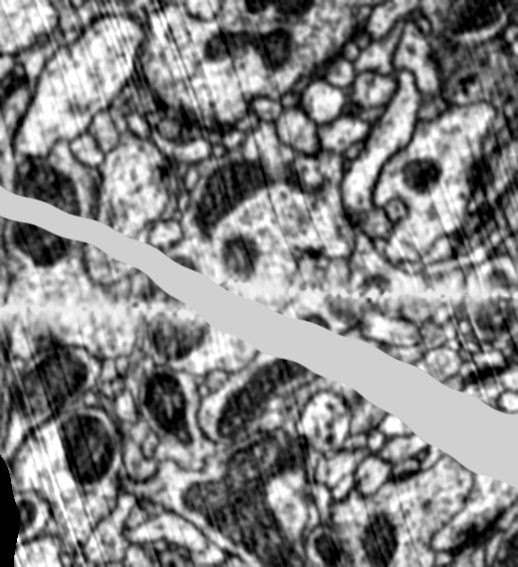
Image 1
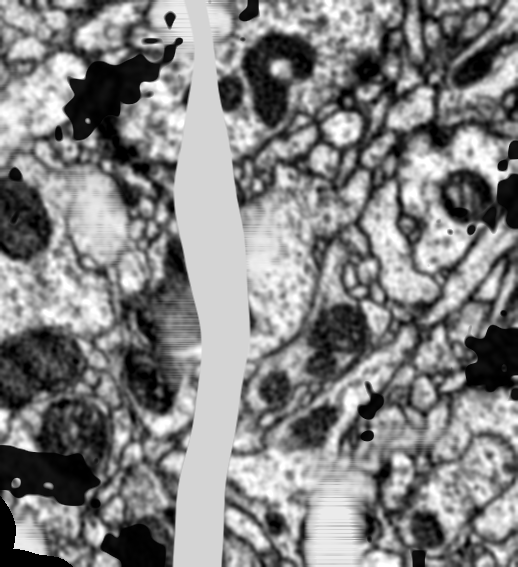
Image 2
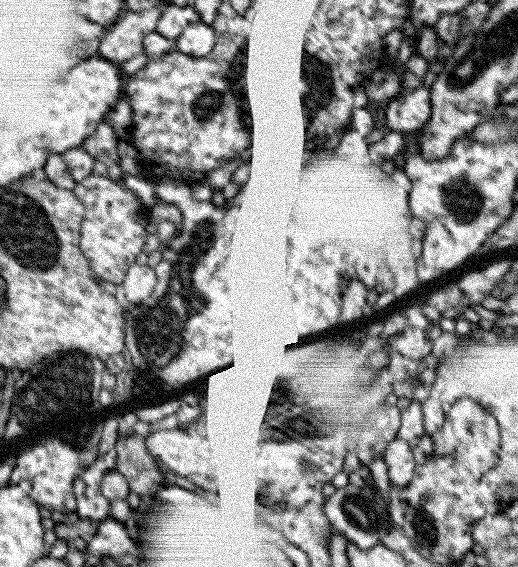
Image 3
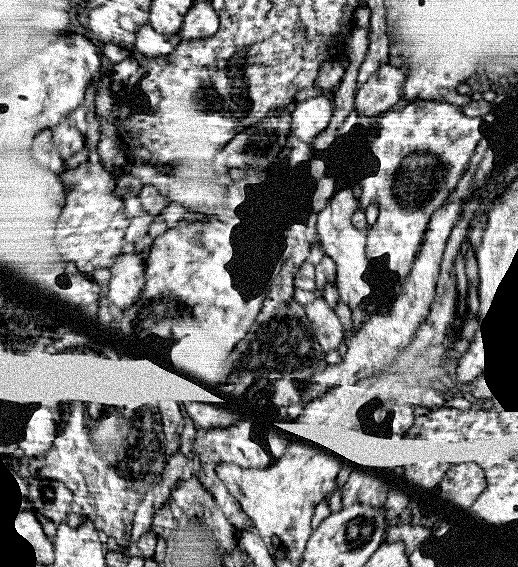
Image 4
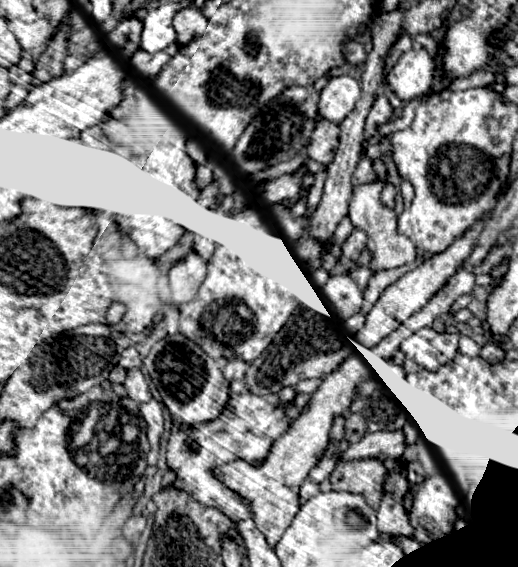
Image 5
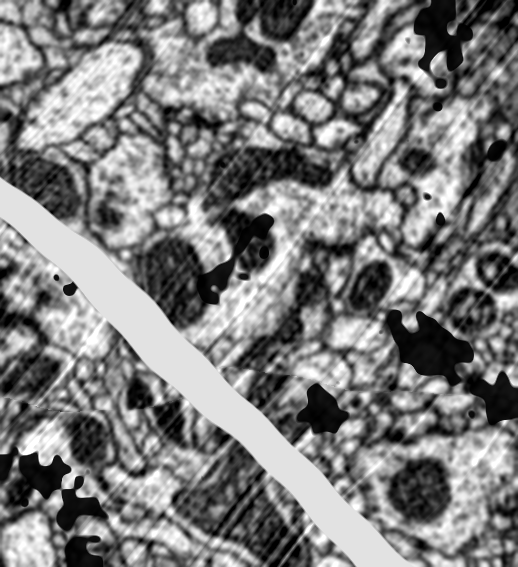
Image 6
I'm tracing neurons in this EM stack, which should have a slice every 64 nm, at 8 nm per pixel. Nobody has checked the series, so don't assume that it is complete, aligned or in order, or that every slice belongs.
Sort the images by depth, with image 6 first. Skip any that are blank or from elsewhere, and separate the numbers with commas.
6, 1, 3, 2, 4, 5

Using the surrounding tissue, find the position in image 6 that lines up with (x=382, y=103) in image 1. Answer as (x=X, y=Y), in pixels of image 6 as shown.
(x=378, y=105)

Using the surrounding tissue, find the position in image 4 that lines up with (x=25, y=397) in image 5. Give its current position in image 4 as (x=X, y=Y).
(x=2, y=345)

